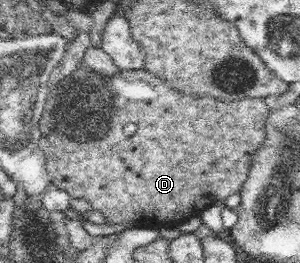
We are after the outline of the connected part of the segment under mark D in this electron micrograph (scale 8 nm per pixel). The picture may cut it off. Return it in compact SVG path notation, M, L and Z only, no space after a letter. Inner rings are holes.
M84 66L77 67L70 75L66 76L57 87L49 91L45 101L45 113L41 117L41 139L40 148L46 160L46 170L51 176L50 187L65 190L71 198L85 198L91 202L91 209L96 209L103 213L107 220L107 225L123 223L127 229L135 227L161 227L178 228L183 222L192 217L200 216L200 213L216 201L226 201L226 198L240 192L243 184L247 181L253 157L257 149L265 143L265 125L269 117L270 99L254 97L243 98L237 101L226 102L215 99L211 96L195 96L189 92L183 92L171 86L167 80L159 78L147 69L127 69L119 71L119 75L111 78L103 78L99 71L87 69ZM127 123L136 123L137 131L128 137L123 134L123 129Z

